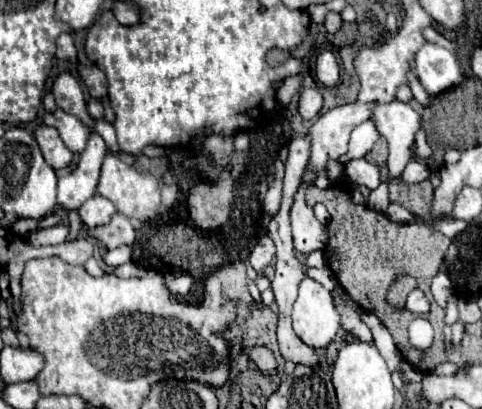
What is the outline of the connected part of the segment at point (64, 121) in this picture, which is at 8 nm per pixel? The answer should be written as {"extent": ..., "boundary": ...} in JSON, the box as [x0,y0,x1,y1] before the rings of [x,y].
{"extent":[42,108,90,152],"boundary":[[[56,108],[54,112],[46,112],[42,120],[44,120],[46,126],[54,126],[60,132],[62,140],[66,142],[66,146],[72,152],[82,152],[84,150],[84,146],[86,146],[86,142],[90,138],[88,136],[90,130],[78,118],[74,118],[70,114],[66,114],[64,110]]]}

